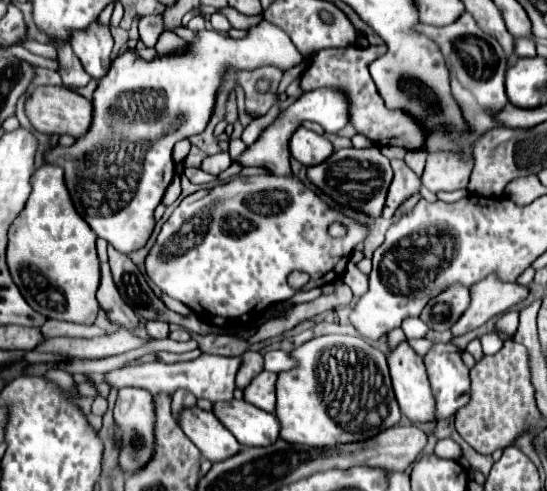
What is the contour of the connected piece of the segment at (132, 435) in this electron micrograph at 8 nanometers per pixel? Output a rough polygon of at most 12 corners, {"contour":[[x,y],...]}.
{"contour":[[140,388],[118,390],[114,420],[124,472],[154,452],[154,398]]}

